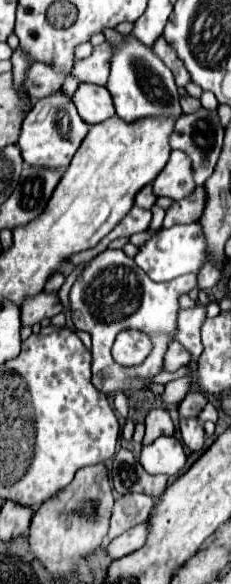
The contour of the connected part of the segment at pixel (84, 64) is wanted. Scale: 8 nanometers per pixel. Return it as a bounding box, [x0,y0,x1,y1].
[72,42,110,86]

